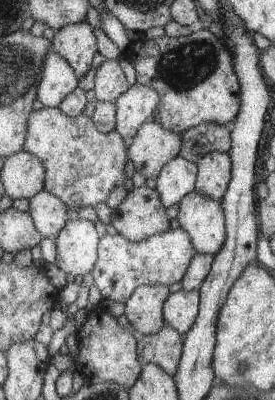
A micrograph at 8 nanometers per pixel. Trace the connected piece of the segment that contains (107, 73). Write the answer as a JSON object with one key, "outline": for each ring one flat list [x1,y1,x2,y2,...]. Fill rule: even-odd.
{"outline":[[106,60,96,68,93,89,98,102,115,103,116,99,130,89,118,62,119,60]]}

